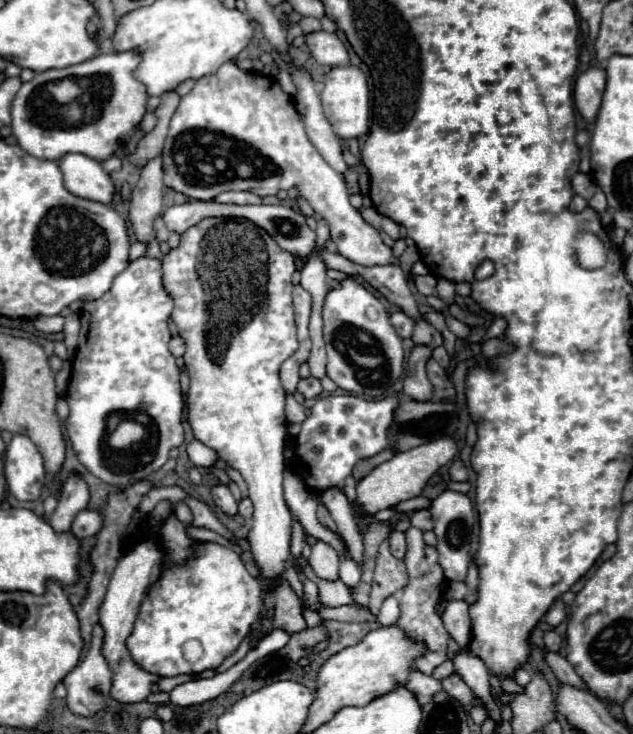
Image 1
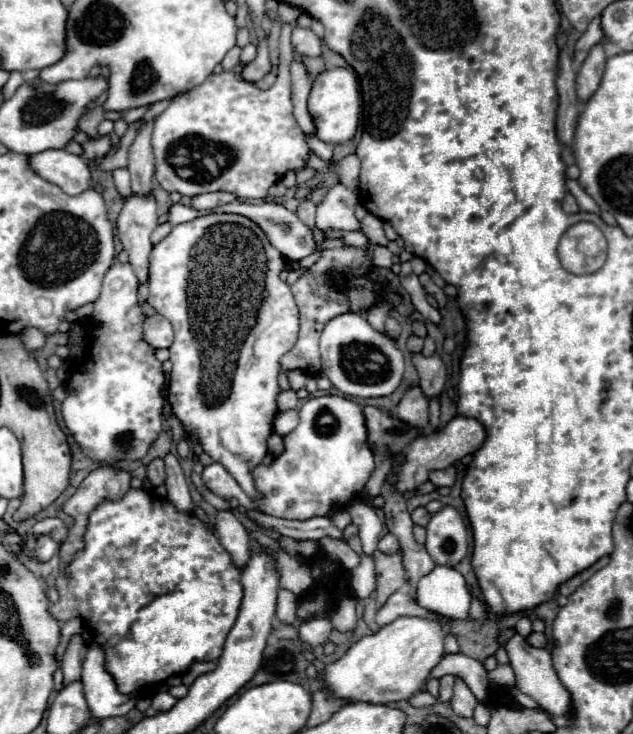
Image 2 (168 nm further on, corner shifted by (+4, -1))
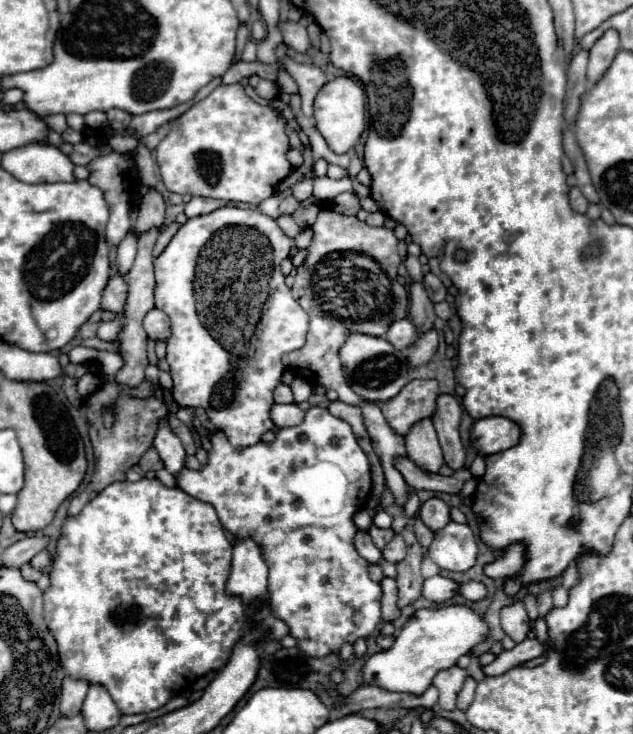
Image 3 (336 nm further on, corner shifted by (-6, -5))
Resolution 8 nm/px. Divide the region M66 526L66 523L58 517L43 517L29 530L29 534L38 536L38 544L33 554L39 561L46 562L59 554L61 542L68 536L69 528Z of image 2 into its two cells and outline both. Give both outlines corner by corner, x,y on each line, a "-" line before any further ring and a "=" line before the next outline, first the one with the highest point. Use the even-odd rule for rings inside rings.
43,517
29,530
29,534
50,534
54,540
61,543
68,536
69,528
66,526
66,523
58,517
=
40,534
37,536
38,544
36,544
33,554
39,561
42,563
46,562
52,556
59,554
61,543
54,540
50,534

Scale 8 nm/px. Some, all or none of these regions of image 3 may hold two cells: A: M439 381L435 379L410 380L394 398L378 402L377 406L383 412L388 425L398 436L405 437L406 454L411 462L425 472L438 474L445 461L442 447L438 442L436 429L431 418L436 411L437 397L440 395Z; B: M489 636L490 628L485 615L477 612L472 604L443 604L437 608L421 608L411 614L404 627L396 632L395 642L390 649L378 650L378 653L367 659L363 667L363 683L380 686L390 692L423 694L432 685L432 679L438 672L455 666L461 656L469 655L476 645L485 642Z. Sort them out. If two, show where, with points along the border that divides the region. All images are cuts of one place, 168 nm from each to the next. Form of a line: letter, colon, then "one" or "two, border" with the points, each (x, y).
A: two, border (430, 419), (421, 419), (405, 437)
B: one

